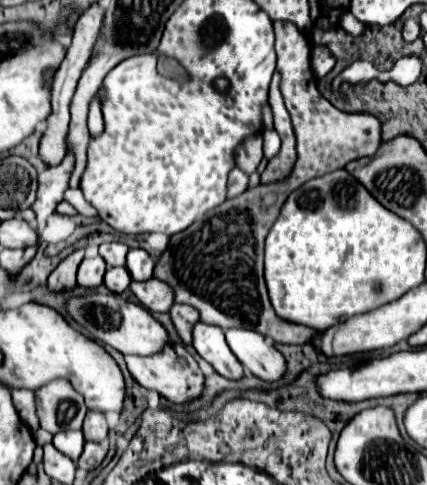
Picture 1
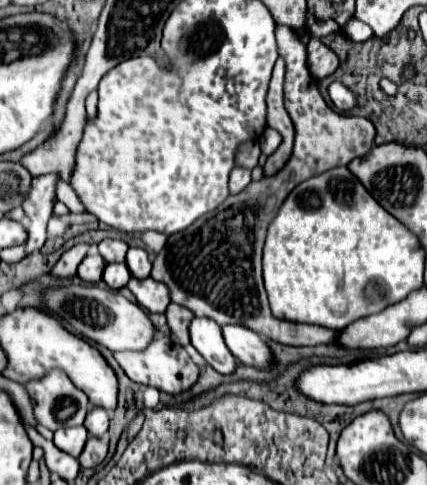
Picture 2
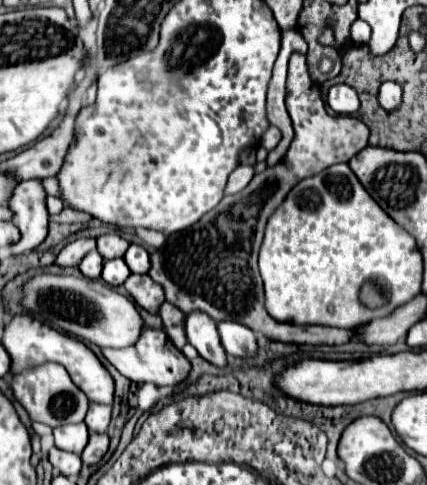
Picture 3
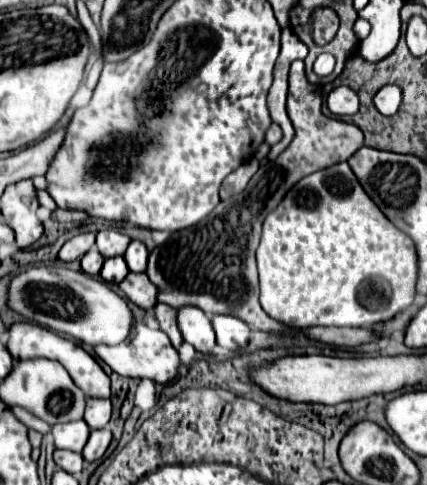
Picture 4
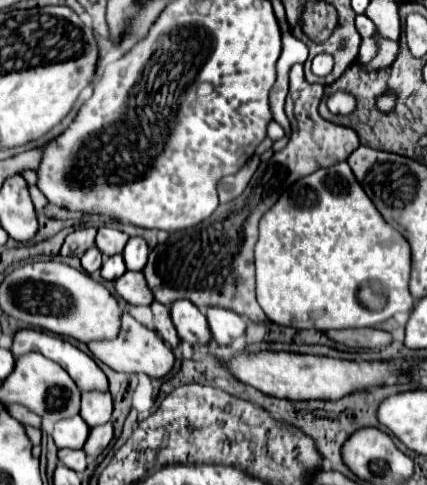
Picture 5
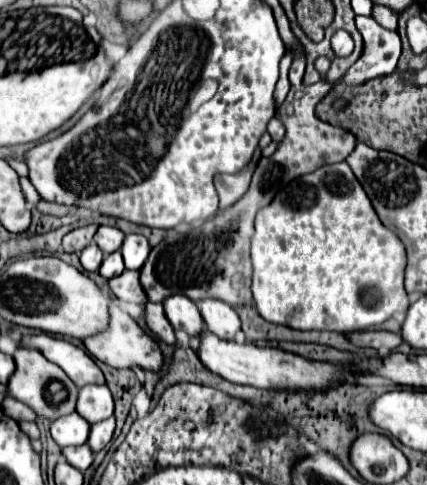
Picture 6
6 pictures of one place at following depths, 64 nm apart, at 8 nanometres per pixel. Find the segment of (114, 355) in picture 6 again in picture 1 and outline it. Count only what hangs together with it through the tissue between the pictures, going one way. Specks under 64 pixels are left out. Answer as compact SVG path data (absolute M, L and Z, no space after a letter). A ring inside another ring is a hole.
M166 344L160 352L152 354L152 356L136 356L136 354L126 354L124 362L132 374L132 378L148 388L148 390L156 390L158 394L162 394L164 398L168 398L170 402L182 404L188 402L192 398L196 398L202 392L202 384L204 384L204 374L198 368L196 360L184 350L184 346L178 344L178 354L176 354L176 346L174 344Z

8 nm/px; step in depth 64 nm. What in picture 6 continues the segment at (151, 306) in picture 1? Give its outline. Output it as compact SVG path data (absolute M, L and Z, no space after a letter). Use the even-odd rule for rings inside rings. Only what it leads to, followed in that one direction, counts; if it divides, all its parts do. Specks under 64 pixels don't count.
M124 270L120 276L110 278L108 286L114 292L114 296L122 302L134 302L134 304L146 304L148 298L144 296L144 290L138 282L140 272L136 270Z

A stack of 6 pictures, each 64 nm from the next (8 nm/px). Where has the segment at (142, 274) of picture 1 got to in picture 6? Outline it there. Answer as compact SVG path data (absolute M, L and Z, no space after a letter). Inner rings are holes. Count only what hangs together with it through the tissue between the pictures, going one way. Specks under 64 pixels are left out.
M128 234L122 242L120 252L124 256L124 264L126 264L128 270L140 270L142 264L146 262L146 258L148 258L150 244L140 234Z

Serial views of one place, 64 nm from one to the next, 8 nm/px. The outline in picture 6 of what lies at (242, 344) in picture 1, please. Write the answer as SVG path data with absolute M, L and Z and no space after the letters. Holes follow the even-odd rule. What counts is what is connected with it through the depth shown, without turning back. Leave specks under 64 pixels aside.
M204 298L196 304L208 330L212 330L216 336L224 340L234 340L236 332L240 330L240 318L230 304L224 304L216 298Z

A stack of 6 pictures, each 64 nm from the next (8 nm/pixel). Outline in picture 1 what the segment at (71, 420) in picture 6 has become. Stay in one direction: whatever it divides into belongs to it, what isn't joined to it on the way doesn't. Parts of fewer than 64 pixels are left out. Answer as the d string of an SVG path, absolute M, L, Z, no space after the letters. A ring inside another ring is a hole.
M68 430L68 432L58 432L54 434L52 444L56 446L56 450L60 450L62 454L70 456L72 460L80 458L80 452L84 448L84 432L82 430Z

